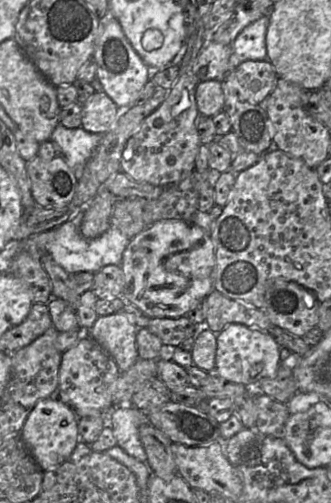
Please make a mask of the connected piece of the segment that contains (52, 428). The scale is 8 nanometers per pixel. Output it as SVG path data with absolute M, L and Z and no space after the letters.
M56 396L42 399L28 415L21 437L40 469L43 472L54 470L69 460L80 441L78 417L69 405Z

